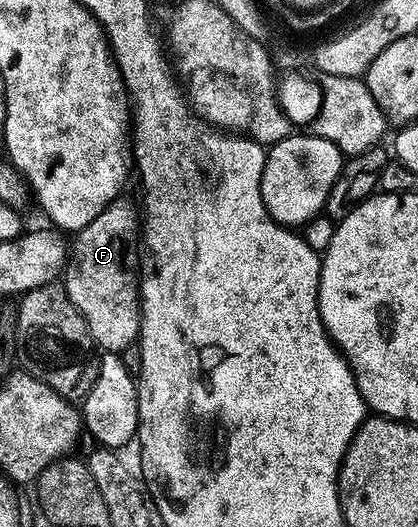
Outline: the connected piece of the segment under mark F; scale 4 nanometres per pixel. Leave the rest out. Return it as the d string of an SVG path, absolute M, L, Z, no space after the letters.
M116 199L109 203L109 207L105 207L105 211L101 211L101 215L97 215L97 219L93 219L93 223L89 223L84 229L78 230L74 234L74 239L69 245L69 256L66 266L61 274L61 284L63 290L69 295L69 299L73 303L73 307L77 307L77 311L85 319L85 323L89 327L89 335L93 335L96 346L100 350L108 353L121 354L130 350L132 346L139 340L139 299L137 296L137 273L135 277L135 209L129 202L124 199Z

